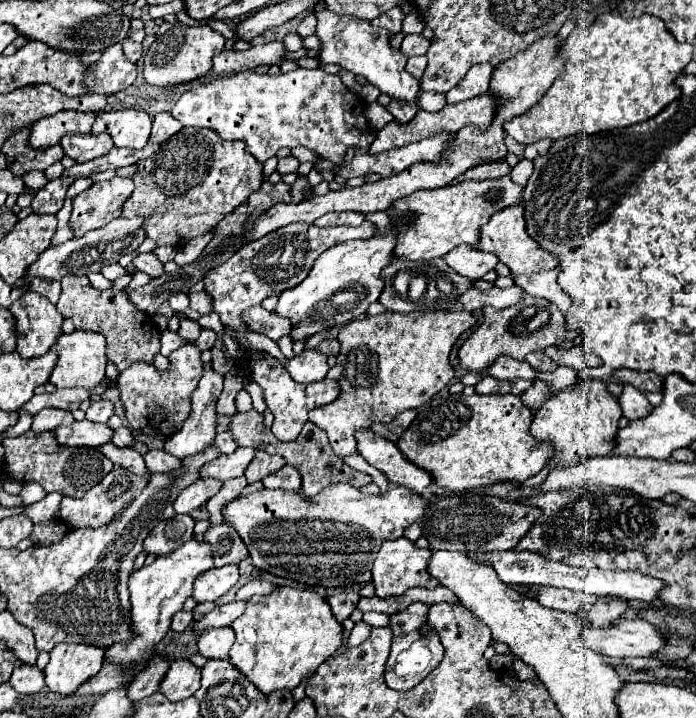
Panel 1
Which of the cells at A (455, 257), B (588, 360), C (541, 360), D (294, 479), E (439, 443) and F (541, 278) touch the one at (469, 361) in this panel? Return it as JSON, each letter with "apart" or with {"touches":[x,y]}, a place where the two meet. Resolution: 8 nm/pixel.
{"A":"apart","B":{"touches":[549,345]},"C":{"touches":[533,351]},"D":"apart","E":"apart","F":{"touches":[545,299]}}

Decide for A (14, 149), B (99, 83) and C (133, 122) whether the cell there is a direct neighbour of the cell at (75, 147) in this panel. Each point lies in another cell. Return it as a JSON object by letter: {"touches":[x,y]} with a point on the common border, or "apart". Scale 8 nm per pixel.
{"A":{"touches":[62,149]},"B":"apart","C":{"touches":[105,133]}}

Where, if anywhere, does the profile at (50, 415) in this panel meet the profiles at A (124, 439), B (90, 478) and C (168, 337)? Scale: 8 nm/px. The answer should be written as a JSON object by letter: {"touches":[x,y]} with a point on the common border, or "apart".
{"A":"apart","B":{"touches":[40,432]},"C":"apart"}

